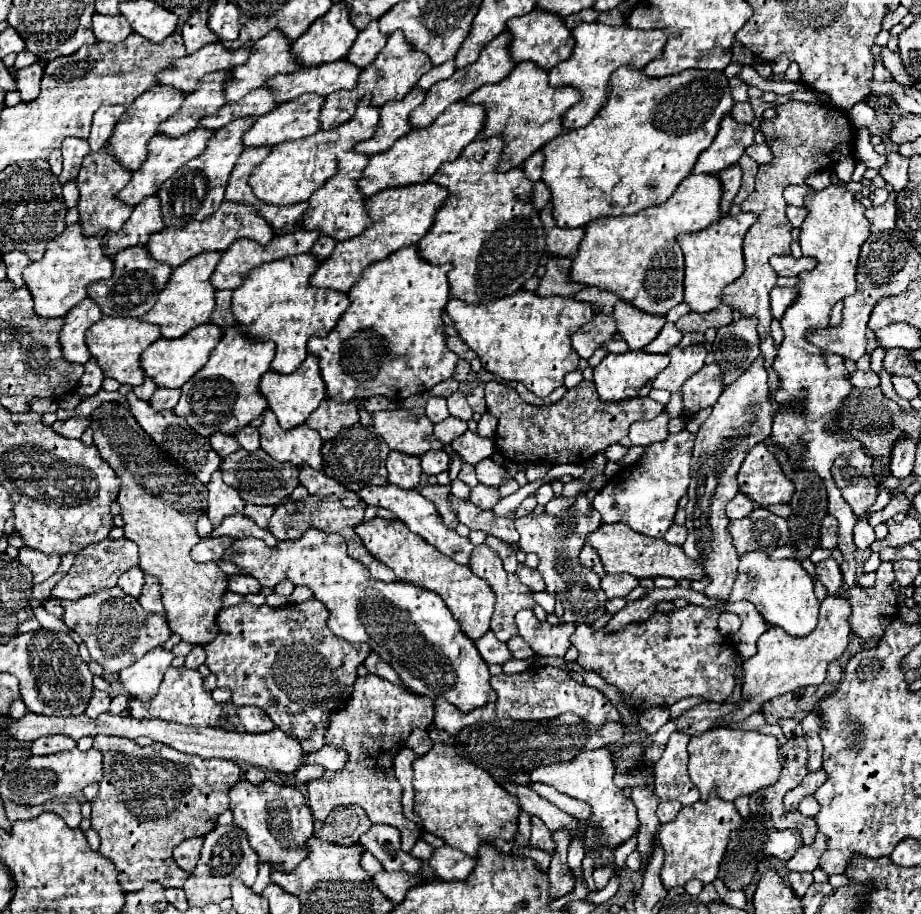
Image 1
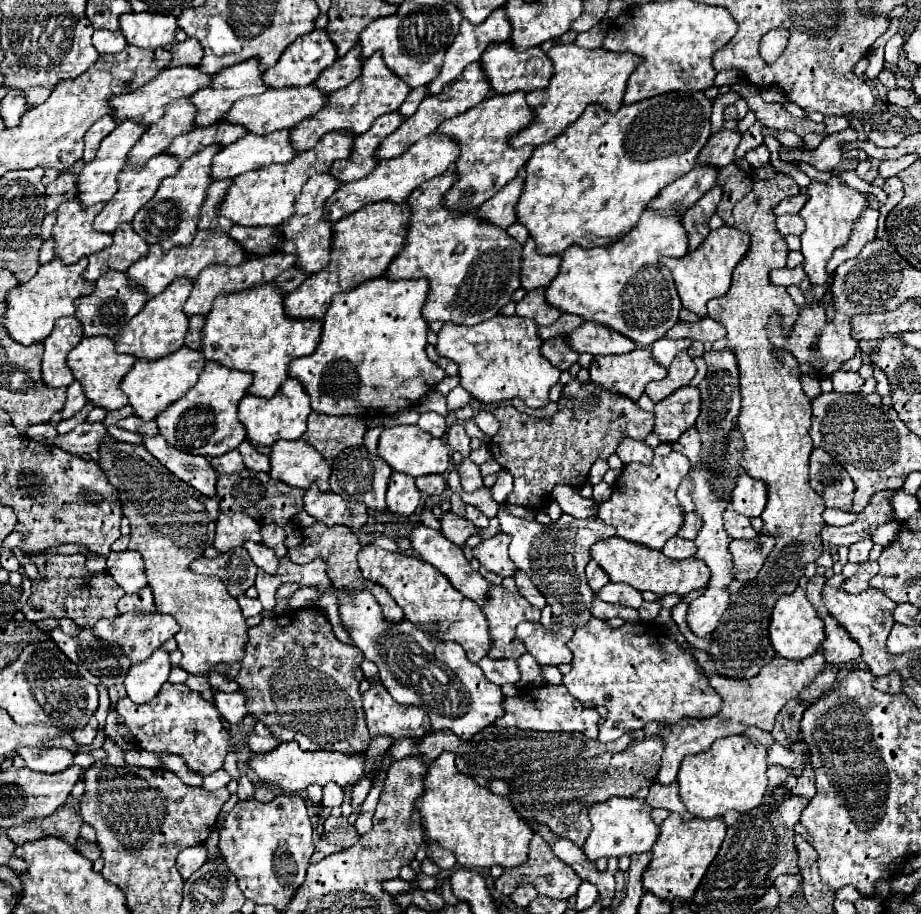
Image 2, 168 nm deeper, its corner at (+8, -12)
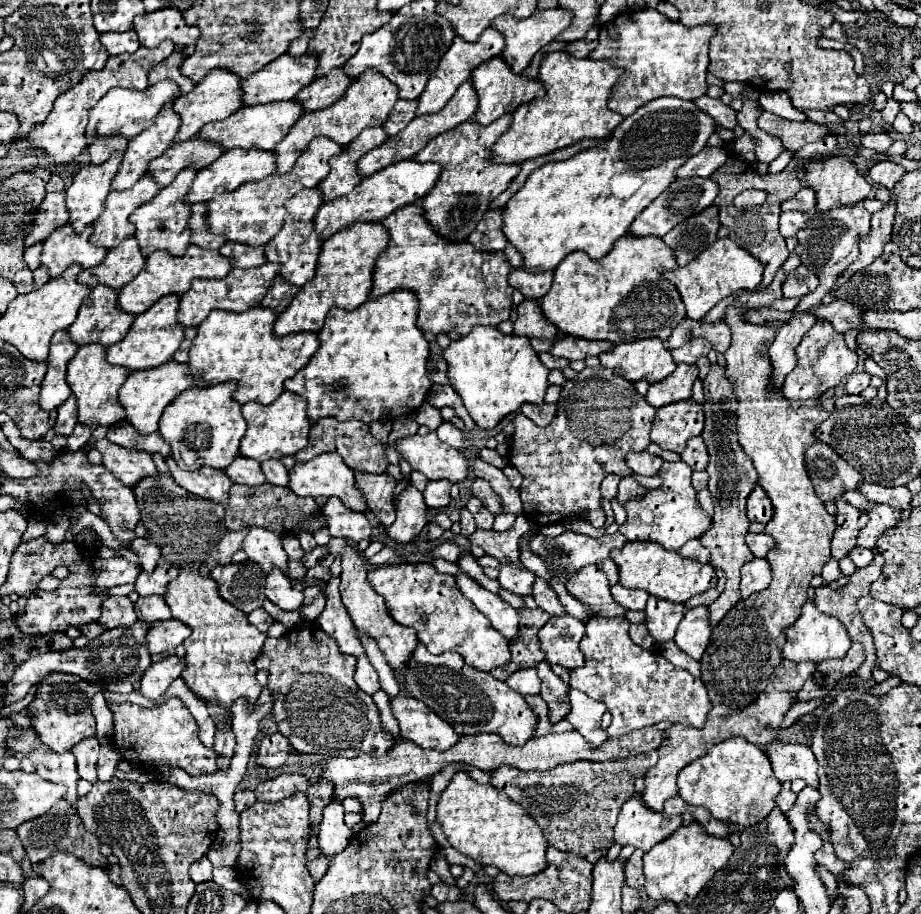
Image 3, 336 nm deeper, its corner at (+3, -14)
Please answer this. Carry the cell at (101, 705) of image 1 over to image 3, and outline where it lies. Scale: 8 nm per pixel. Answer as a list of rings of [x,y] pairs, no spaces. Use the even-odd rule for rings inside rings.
[[[89,738],[89,740],[81,740],[81,744],[77,744],[77,748],[73,748],[73,754],[77,758],[77,770],[79,776],[89,780],[91,784],[97,782],[97,774],[95,774],[95,764],[97,764],[97,756],[99,756],[99,742],[97,738]]]

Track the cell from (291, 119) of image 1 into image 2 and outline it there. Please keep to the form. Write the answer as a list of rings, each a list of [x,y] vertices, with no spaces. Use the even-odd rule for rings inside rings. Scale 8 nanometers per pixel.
[[[278,130],[264,138],[252,138],[252,134],[246,134],[234,144],[222,148],[210,164],[212,180],[236,178],[262,166],[290,162],[294,158],[294,150],[288,142],[288,134],[290,130]]]

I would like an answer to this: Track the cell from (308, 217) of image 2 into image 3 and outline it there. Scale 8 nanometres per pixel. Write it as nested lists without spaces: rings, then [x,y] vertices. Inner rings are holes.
[[[309,188],[309,190],[297,192],[297,196],[293,196],[291,200],[285,202],[285,210],[287,212],[285,212],[285,224],[283,224],[283,228],[265,246],[267,260],[281,264],[279,274],[289,284],[305,286],[305,282],[313,280],[313,276],[315,276],[317,260],[319,260],[319,254],[321,254],[321,246],[323,246],[323,240],[313,232],[313,216],[317,214],[319,204],[323,204],[319,188]]]

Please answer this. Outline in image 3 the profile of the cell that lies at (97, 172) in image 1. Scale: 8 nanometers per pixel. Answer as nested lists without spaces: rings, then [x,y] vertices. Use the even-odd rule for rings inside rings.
[[[67,222],[45,240],[41,264],[45,264],[49,268],[51,278],[61,276],[71,264],[81,264],[83,268],[93,268],[95,264],[99,264],[105,258],[107,248],[89,244],[91,232],[93,232],[93,224],[89,224],[81,234],[77,234],[77,232],[73,232],[73,226]]]

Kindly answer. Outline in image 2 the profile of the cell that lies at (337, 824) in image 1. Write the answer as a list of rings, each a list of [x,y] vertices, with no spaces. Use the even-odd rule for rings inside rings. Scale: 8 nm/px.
[[[330,816],[324,824],[324,836],[322,836],[322,840],[318,840],[310,862],[316,864],[334,852],[342,852],[344,848],[352,846],[352,842],[356,842],[356,838],[360,838],[360,834],[356,832],[356,828],[352,824],[348,824],[348,820],[344,816]]]

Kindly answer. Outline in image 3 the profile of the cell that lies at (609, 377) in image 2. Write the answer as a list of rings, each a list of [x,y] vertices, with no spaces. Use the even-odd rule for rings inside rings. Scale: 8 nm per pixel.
[[[637,340],[633,344],[617,344],[611,352],[599,354],[601,366],[613,366],[613,370],[629,382],[647,380],[649,384],[665,380],[675,362],[669,348],[661,340]]]

